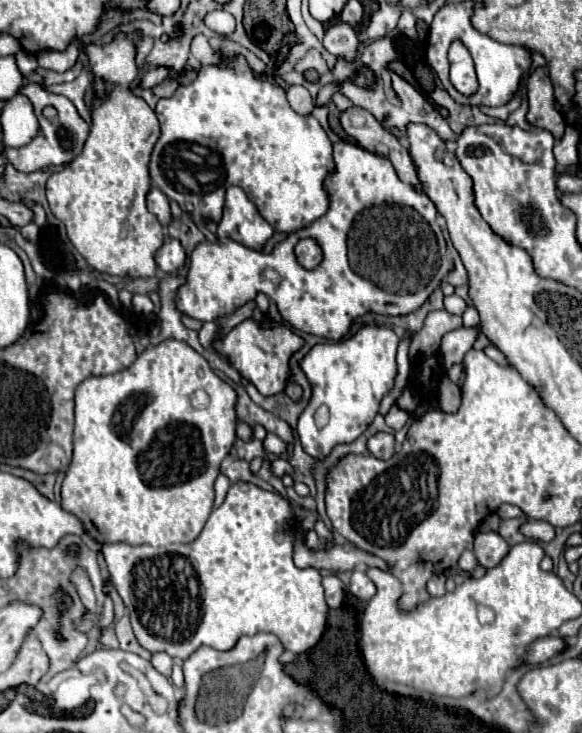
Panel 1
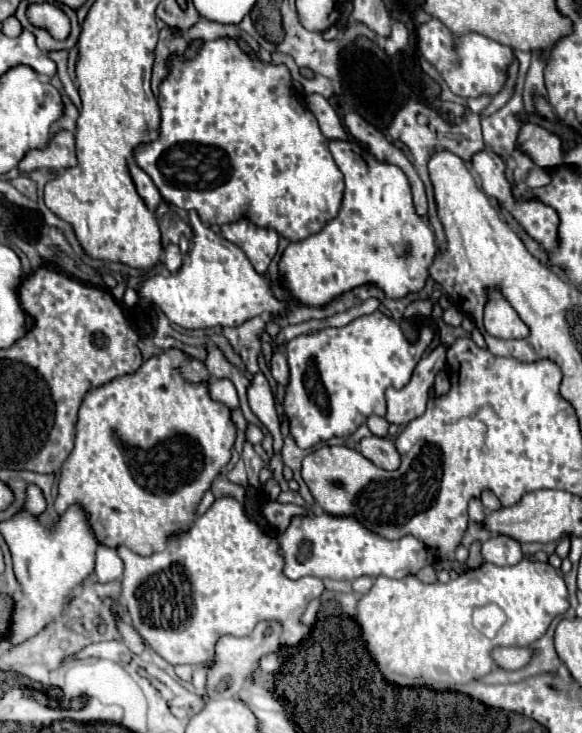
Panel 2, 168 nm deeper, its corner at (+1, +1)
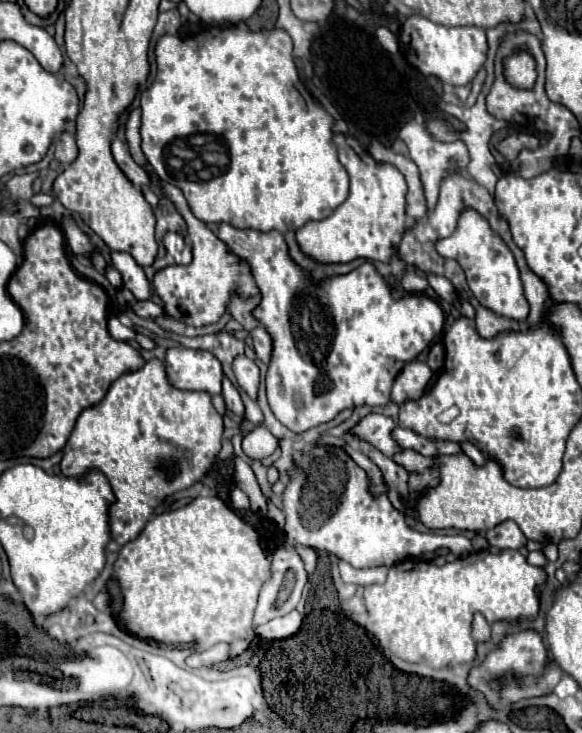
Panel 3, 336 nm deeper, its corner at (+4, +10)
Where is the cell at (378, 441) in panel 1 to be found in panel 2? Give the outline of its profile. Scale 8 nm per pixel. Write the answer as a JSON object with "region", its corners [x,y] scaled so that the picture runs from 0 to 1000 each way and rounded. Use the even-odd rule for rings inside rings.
{"region":[[[644,593],[627,596],[617,604],[617,615],[637,632],[644,632],[648,637],[655,637],[662,643],[679,643],[686,637],[686,632],[689,632],[686,618],[679,613],[679,604],[672,599],[651,599]]]}

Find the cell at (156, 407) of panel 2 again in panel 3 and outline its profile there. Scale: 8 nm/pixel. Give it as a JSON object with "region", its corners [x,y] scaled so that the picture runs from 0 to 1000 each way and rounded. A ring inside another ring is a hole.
{"region":[[[261,488],[241,505],[210,510],[192,521],[182,540],[168,551],[141,559],[124,595],[107,614],[110,622],[103,641],[107,649],[117,652],[151,647],[155,641],[168,641],[186,652],[196,671],[196,685],[189,688],[189,731],[199,742],[213,745],[244,729],[271,688],[278,688],[289,677],[337,660],[364,638],[364,630],[381,608],[381,589],[385,573],[371,562],[364,540],[357,535],[326,535],[292,527],[285,518],[282,494]]]}

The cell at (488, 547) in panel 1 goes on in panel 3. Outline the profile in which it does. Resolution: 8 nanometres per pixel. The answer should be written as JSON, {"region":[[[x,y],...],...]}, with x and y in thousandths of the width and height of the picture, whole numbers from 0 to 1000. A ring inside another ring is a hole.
{"region":[[[869,709],[845,723],[835,726],[835,737],[845,748],[880,748],[893,750],[904,745],[904,731],[893,726],[890,715],[880,709]]]}

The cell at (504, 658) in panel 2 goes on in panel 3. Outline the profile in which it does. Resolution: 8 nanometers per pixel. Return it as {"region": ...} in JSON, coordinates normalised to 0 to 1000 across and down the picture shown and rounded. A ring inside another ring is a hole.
{"region":[[[825,838],[814,840],[811,870],[814,870],[818,876],[842,876],[842,854],[838,854],[838,849],[835,849]]]}

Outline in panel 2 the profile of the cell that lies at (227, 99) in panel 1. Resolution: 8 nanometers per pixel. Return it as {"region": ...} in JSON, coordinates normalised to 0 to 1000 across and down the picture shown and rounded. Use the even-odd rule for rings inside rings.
{"region":[[[366,53],[366,56],[352,56],[349,64],[342,67],[342,72],[332,80],[318,80],[311,75],[294,75],[290,78],[290,100],[287,105],[277,111],[273,116],[273,149],[277,149],[277,168],[273,168],[273,187],[259,195],[246,195],[229,206],[229,214],[235,220],[235,225],[263,244],[263,250],[270,252],[277,269],[318,288],[335,285],[342,299],[352,307],[387,307],[387,304],[404,304],[414,299],[431,302],[442,310],[459,310],[459,312],[473,312],[479,321],[486,321],[497,329],[517,329],[531,321],[548,318],[558,304],[565,299],[576,299],[582,285],[586,285],[586,274],[589,274],[589,261],[593,261],[593,250],[589,250],[589,236],[582,233],[582,228],[576,225],[569,209],[565,209],[565,190],[552,181],[548,168],[541,162],[541,157],[521,143],[521,138],[507,130],[503,116],[500,116],[500,100],[490,89],[473,89],[473,86],[455,86],[452,80],[428,75],[421,70],[414,70],[414,64],[407,61],[407,56],[400,53]]]}

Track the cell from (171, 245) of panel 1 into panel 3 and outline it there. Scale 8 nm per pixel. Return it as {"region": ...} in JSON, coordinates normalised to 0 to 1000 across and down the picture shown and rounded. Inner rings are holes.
{"region":[[[289,317],[282,322],[282,336],[289,341],[289,347],[299,352],[302,360],[326,360],[330,357],[330,344],[326,344],[326,333],[320,325],[313,325],[309,319]]]}

